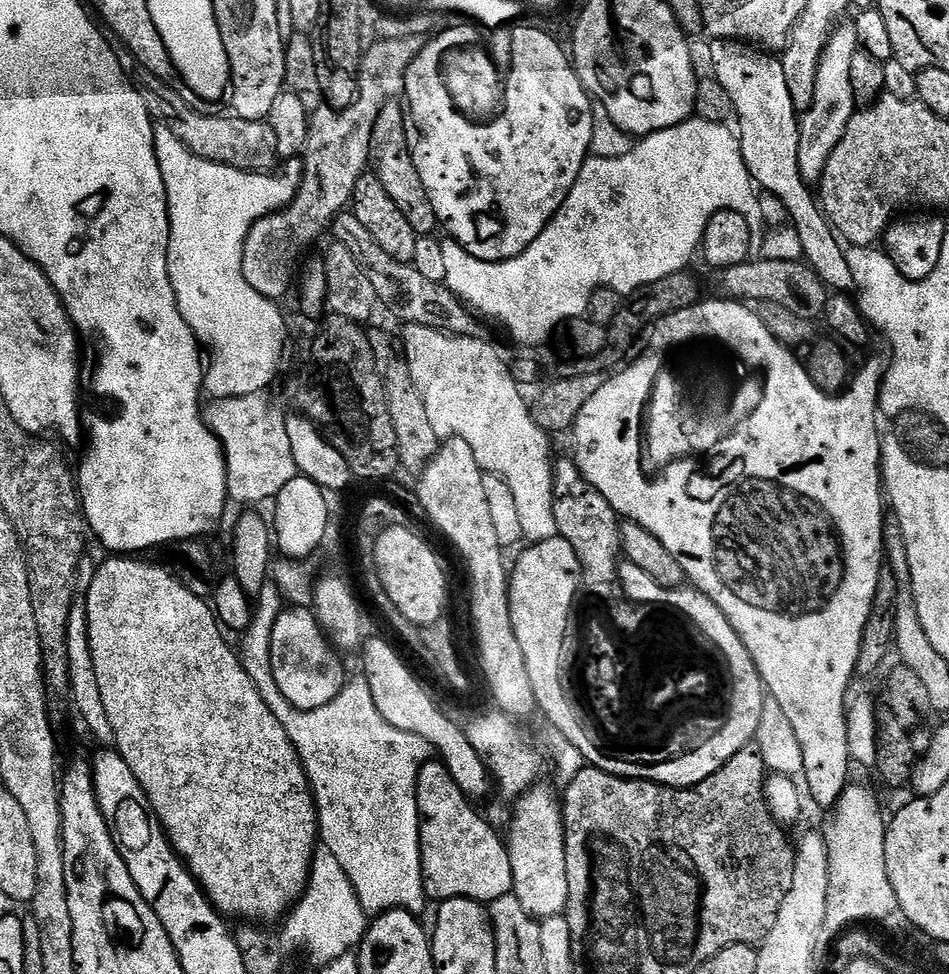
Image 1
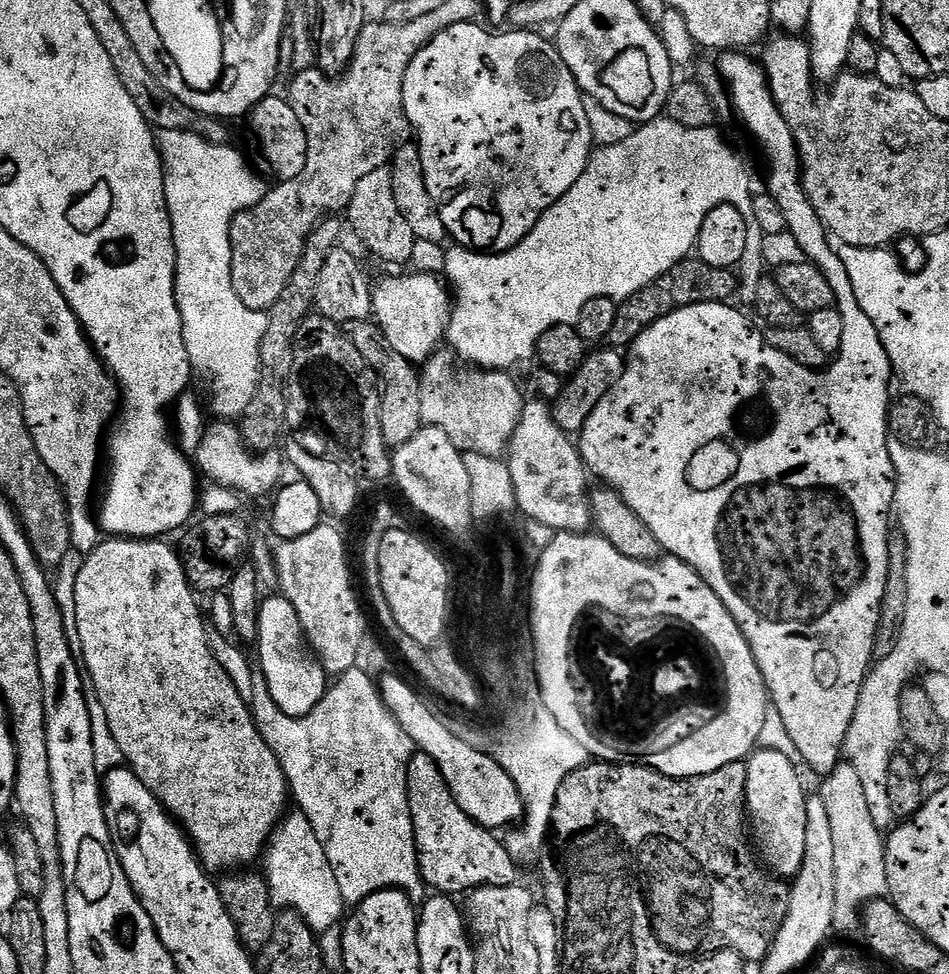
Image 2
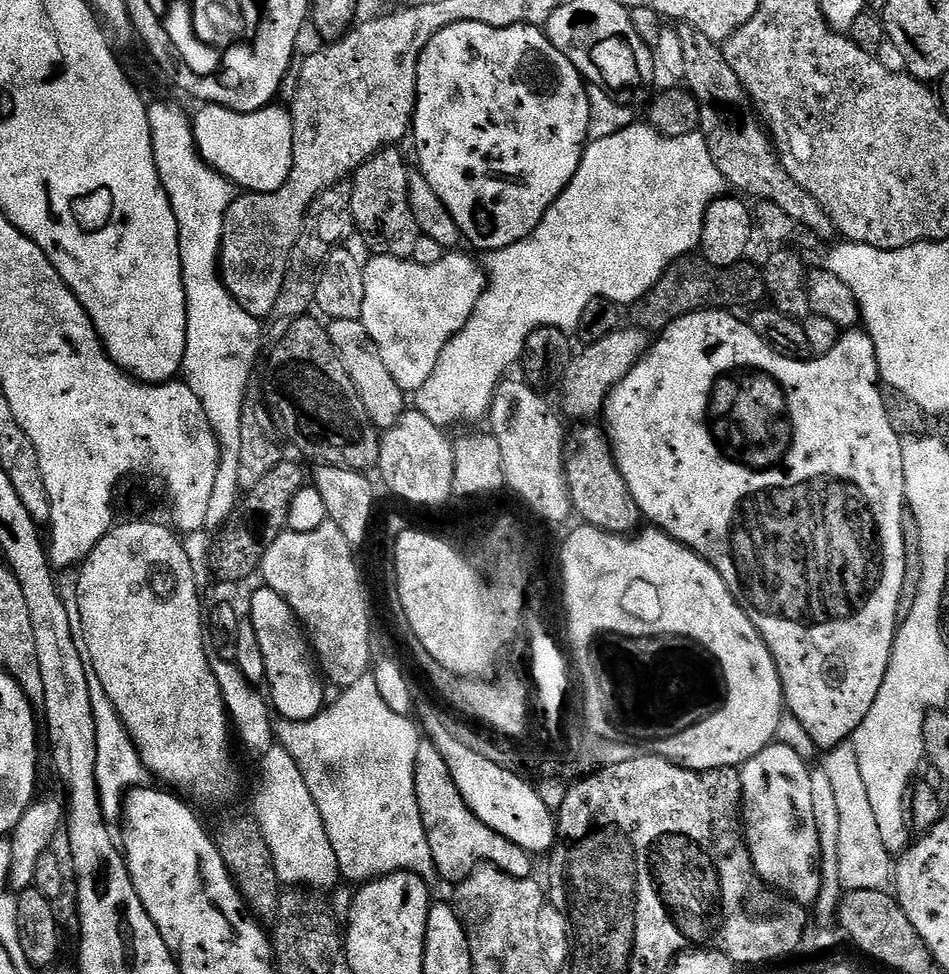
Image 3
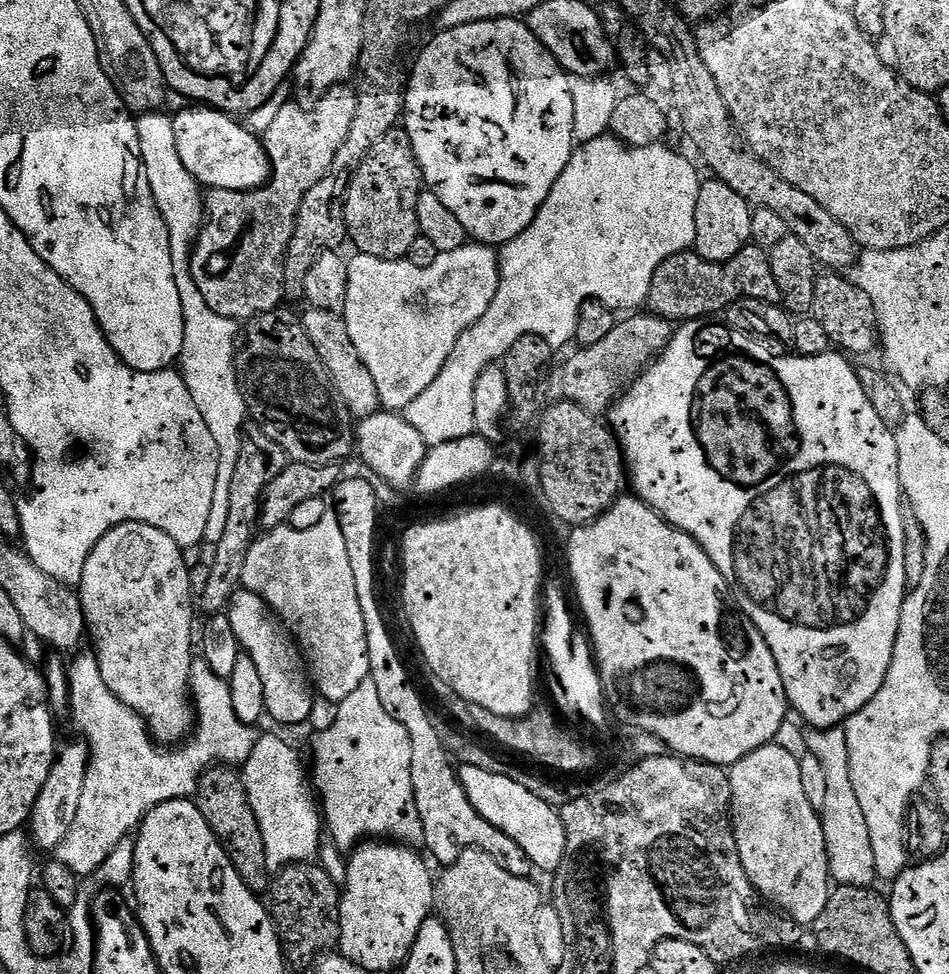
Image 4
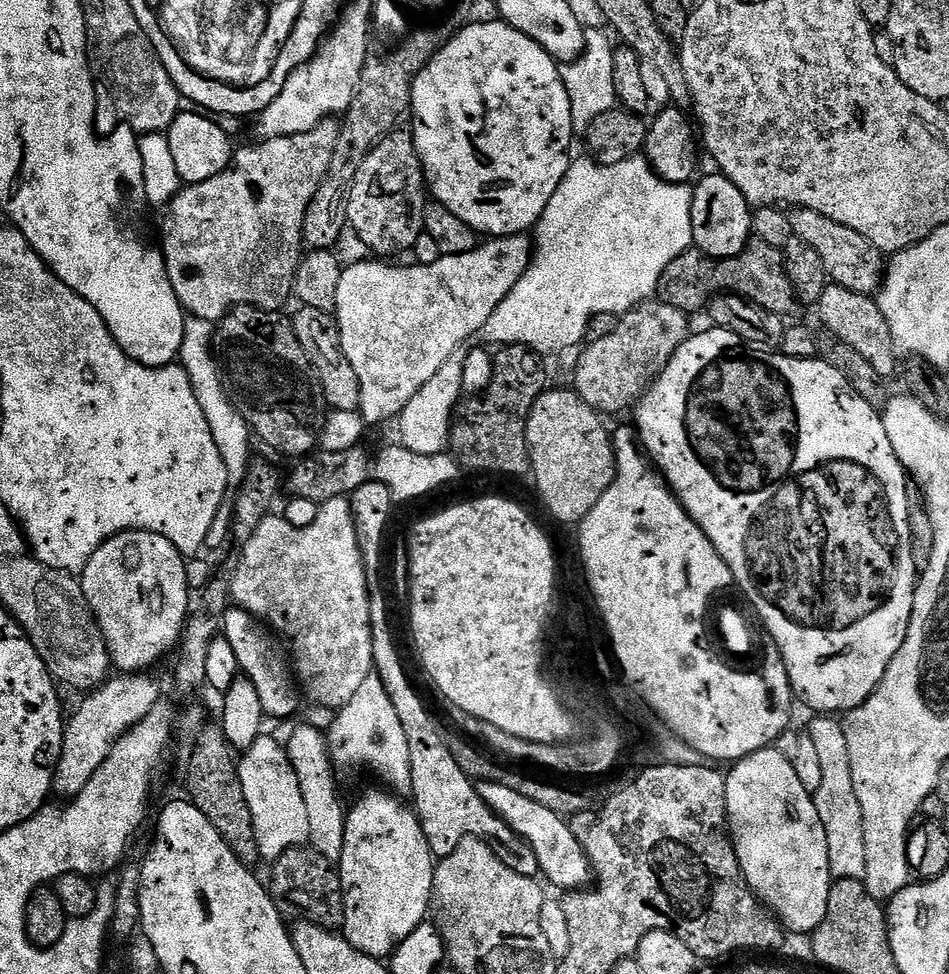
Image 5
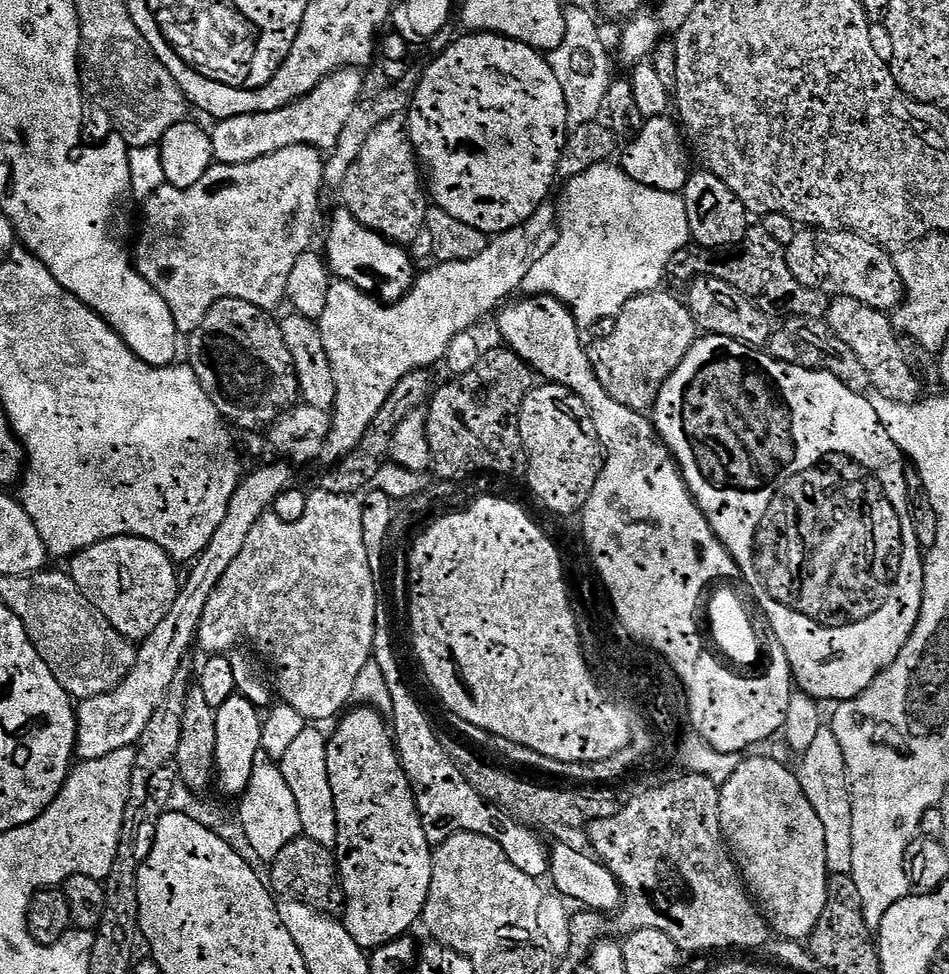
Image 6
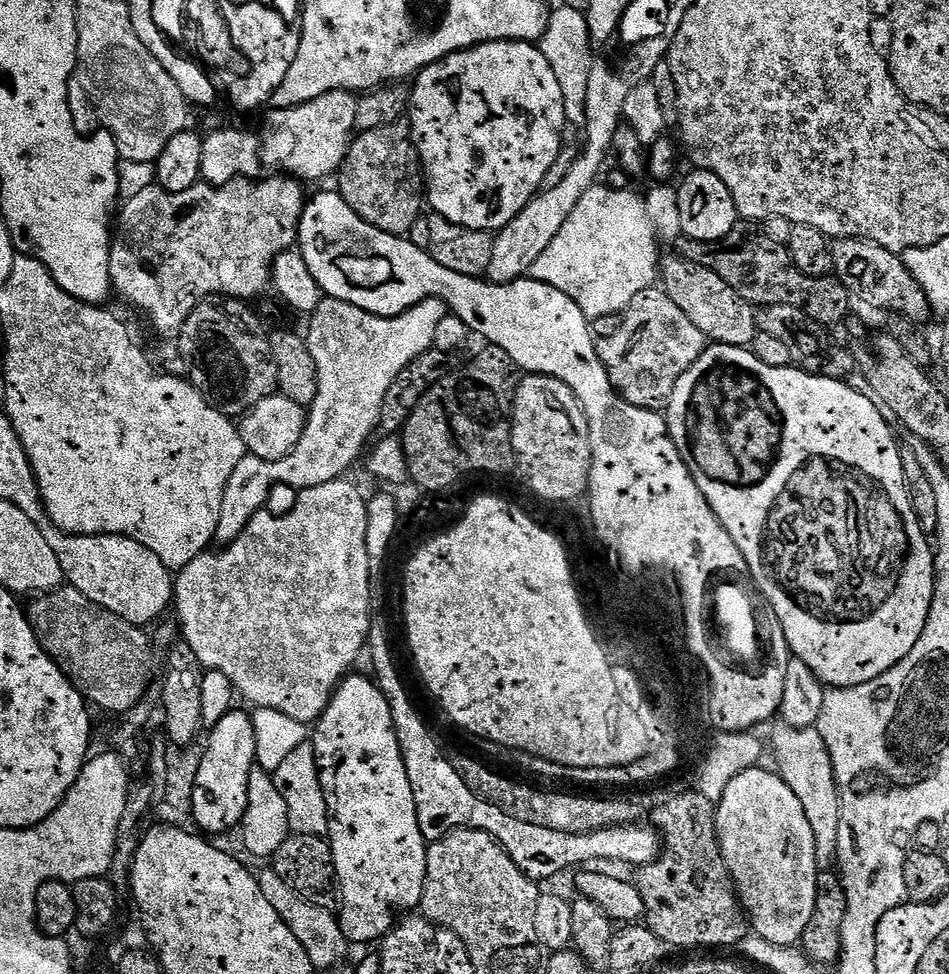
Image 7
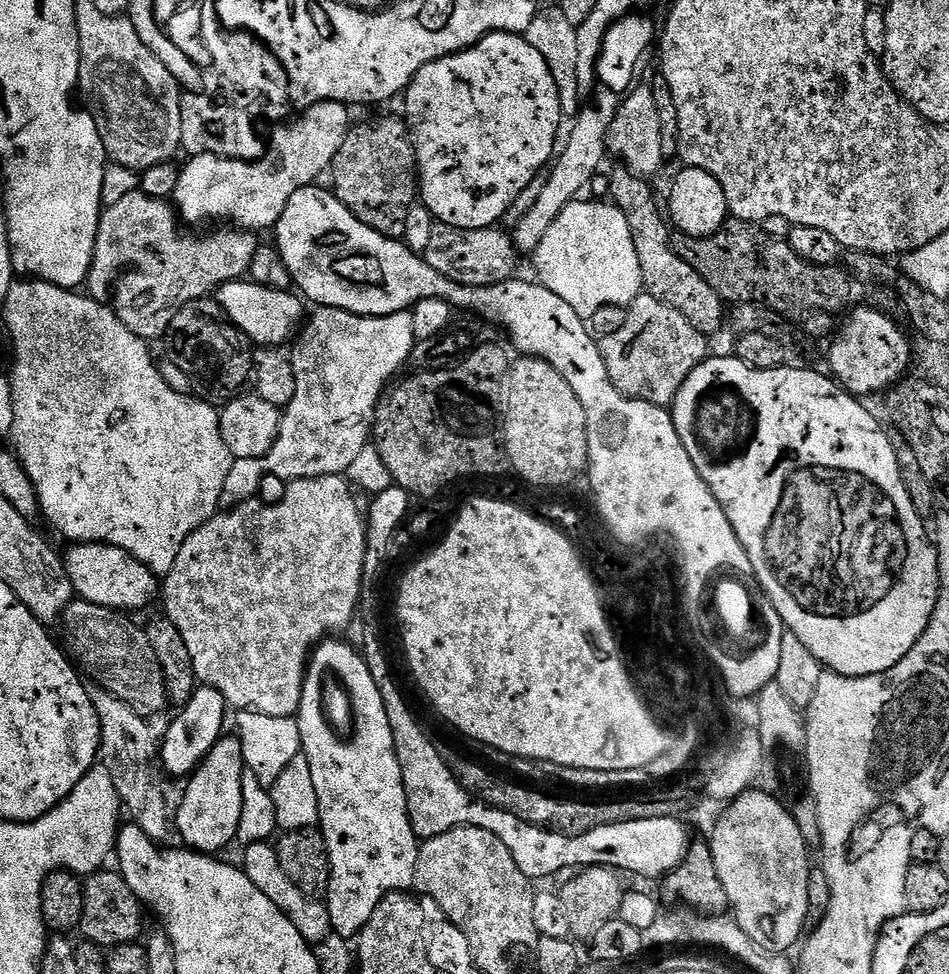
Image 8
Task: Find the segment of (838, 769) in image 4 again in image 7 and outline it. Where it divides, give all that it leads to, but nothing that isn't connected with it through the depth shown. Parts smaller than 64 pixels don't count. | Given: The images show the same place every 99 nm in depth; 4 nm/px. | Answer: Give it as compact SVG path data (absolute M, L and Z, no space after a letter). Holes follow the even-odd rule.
M783 722L777 723L770 740L770 756L776 759L775 771L794 790L794 798L802 802L810 830L814 830L816 863L828 870L836 864L838 850L838 818L840 817L840 790L834 778L834 766L826 742L817 728L795 728Z

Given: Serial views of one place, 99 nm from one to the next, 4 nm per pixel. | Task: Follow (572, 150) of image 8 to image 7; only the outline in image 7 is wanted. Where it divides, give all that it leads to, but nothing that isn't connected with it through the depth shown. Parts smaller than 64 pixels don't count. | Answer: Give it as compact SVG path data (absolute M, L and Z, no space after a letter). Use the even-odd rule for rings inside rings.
M668 12L668 16L664 16L664 28L652 28L651 38L643 39L641 44L628 46L624 52L624 61L617 68L600 59L593 63L590 83L586 86L586 118L582 125L584 144L582 143L579 149L579 156L554 190L537 194L505 228L495 233L486 273L491 283L505 284L525 279L531 273L534 262L542 258L546 246L550 246L550 242L558 238L558 230L562 230L566 218L570 218L582 194L586 194L586 190L601 179L606 168L604 159L612 152L614 130L618 130L623 121L626 98L630 95L630 90L634 90L634 86L642 82L651 81L655 67L660 60L667 57L668 47L672 45L681 22L680 12Z

